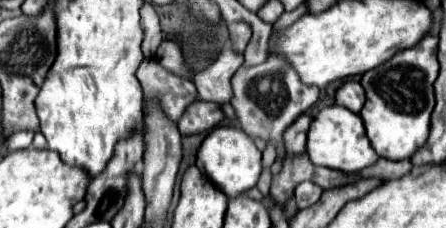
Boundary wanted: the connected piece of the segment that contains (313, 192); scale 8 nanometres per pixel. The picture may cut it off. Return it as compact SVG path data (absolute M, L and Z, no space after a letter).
M307 181L299 183L297 191L295 191L295 195L299 197L299 209L305 209L305 207L317 203L319 197L321 197L321 193L323 191L317 185L313 185L313 183L307 183Z

